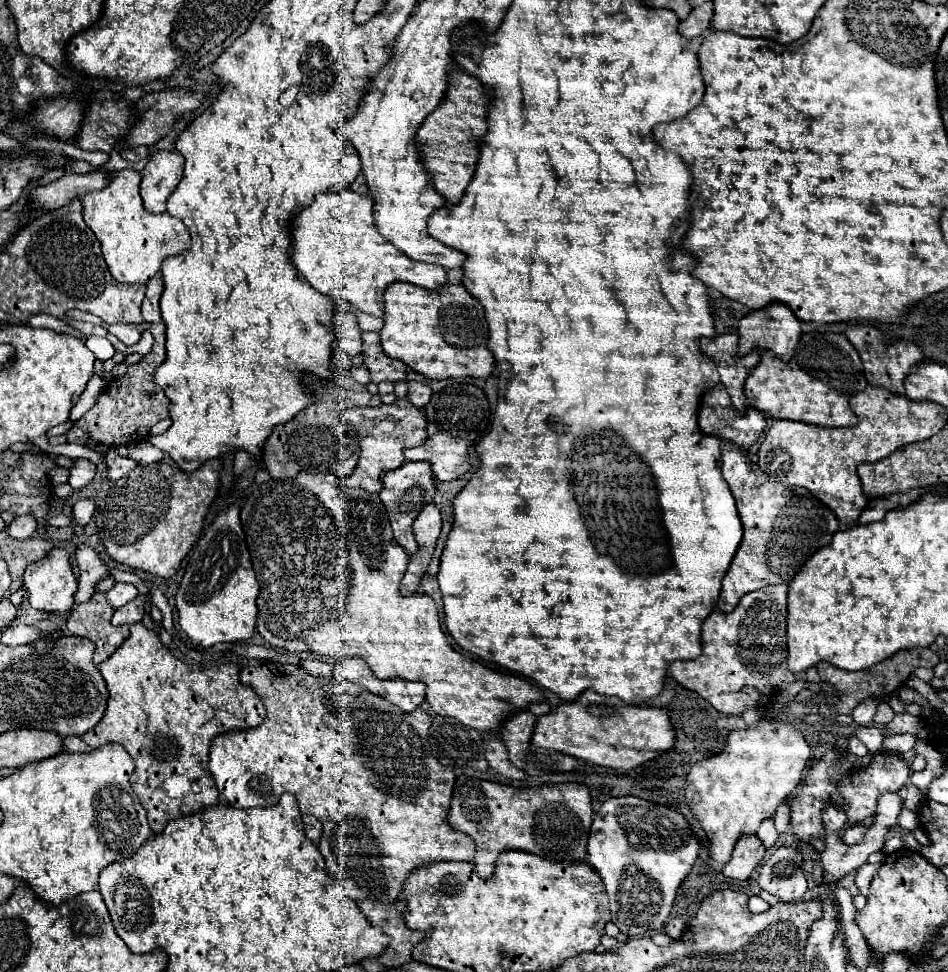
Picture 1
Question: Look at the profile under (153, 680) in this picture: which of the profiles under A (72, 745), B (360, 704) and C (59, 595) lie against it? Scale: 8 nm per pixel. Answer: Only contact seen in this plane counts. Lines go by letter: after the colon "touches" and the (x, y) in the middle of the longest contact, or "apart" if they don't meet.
A: touches (86, 742)
B: touches (234, 729)
C: apart

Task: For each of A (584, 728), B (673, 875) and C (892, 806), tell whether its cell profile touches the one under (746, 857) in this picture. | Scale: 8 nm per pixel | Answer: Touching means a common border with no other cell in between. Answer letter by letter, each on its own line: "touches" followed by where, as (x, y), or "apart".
A: apart
B: apart
C: apart

